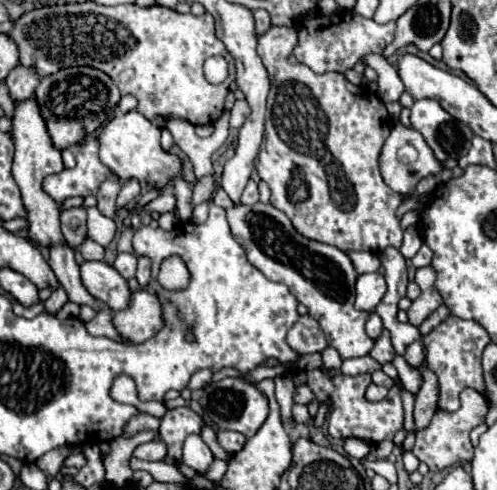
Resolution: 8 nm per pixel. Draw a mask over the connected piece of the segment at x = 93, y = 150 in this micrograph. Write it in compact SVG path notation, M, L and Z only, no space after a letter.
M85 133L85 139L75 151L75 159L77 165L73 169L63 169L43 179L43 191L57 203L73 195L95 195L101 183L111 175L111 169L99 161L99 141L91 133Z

